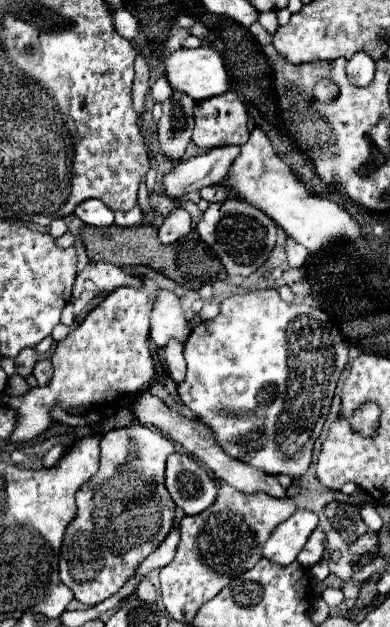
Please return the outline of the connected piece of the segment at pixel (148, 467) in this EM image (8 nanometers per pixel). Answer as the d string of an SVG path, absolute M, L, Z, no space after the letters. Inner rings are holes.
M140 424L110 430L102 436L100 470L76 492L78 514L66 530L60 552L60 580L74 592L76 600L94 606L114 596L136 572L140 562L150 556L172 530L176 506L164 488L164 464L172 452L174 444L164 434Z

